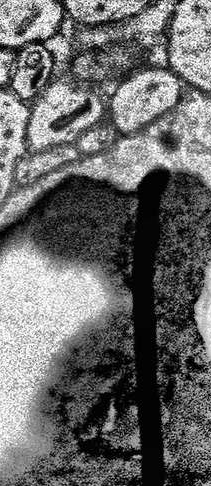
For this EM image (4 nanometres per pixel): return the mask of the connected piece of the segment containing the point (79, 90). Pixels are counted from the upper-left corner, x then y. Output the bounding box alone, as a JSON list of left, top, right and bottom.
[27,78,109,153]

